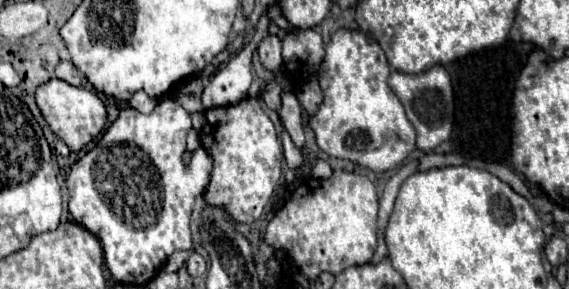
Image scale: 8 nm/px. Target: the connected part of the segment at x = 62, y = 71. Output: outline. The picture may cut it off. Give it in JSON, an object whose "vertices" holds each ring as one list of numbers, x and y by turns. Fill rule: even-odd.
{"vertices":[[60,60,60,62,58,62,58,66,56,66,56,76,58,76,60,80,72,84,72,86,80,86,80,84,82,84,82,76,78,74,76,66,74,66,72,62,68,62,68,60]]}

